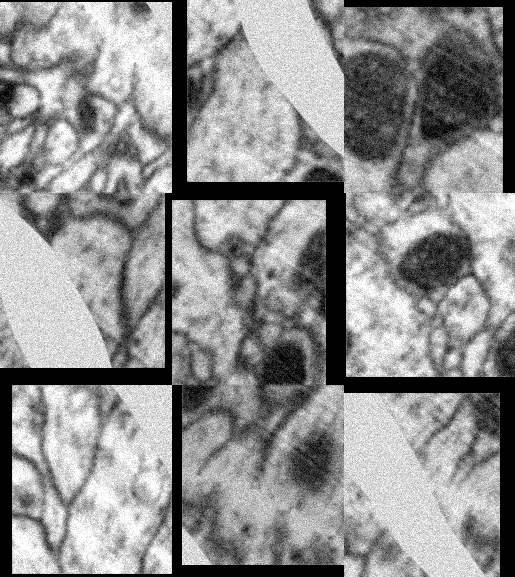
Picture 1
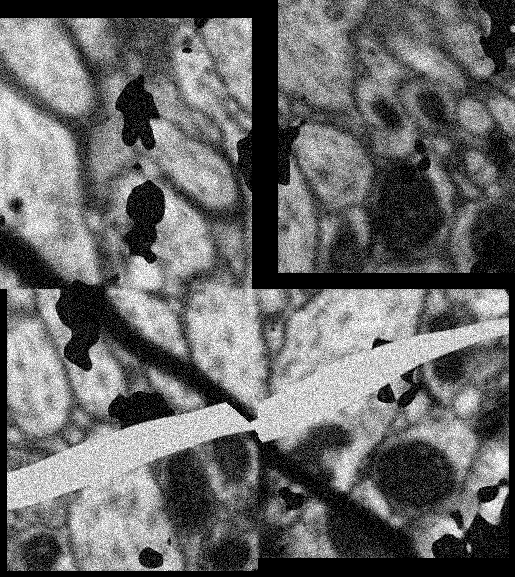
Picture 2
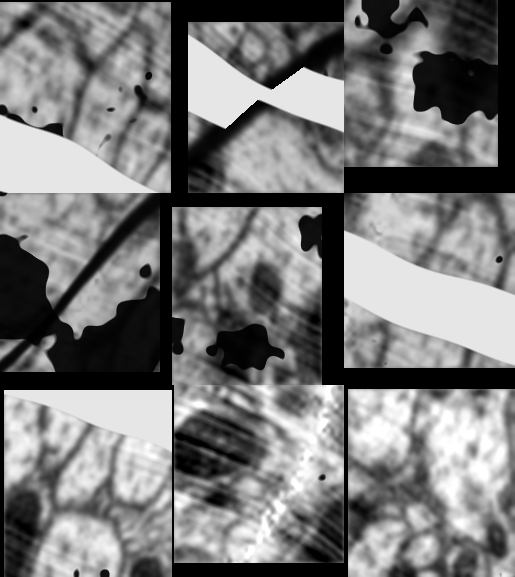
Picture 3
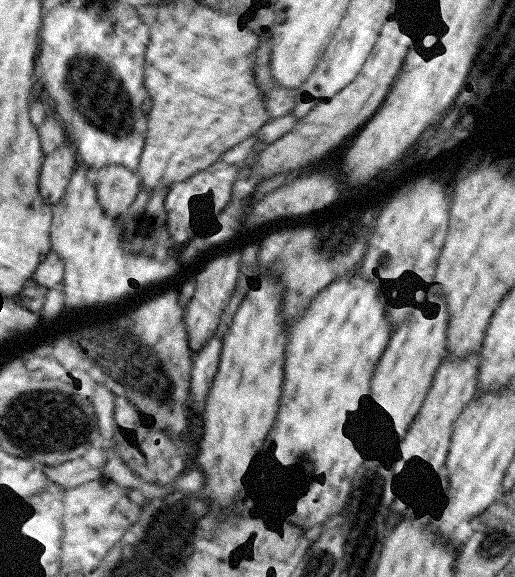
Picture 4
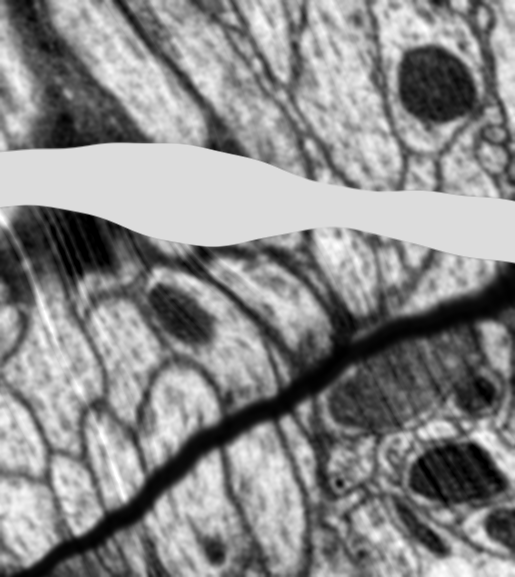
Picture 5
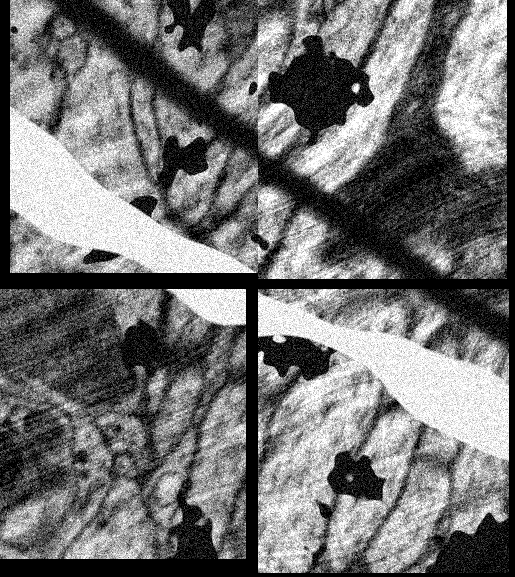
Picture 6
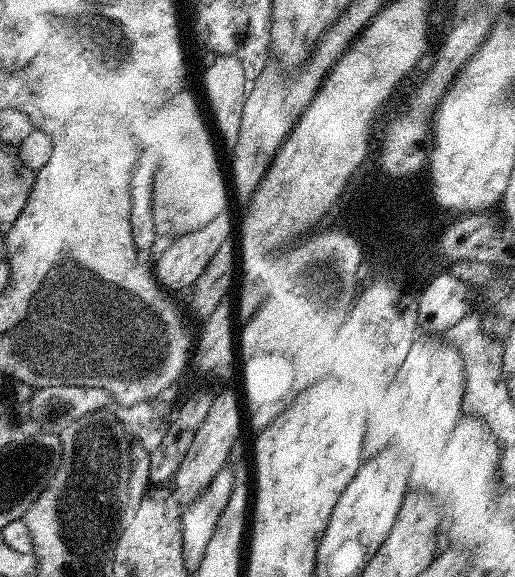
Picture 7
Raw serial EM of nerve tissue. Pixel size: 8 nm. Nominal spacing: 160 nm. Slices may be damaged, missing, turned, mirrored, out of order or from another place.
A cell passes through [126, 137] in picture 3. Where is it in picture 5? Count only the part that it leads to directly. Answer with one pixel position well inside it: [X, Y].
[84, 520]

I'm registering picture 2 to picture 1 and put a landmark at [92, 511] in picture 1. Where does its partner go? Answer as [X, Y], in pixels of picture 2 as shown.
[251, 309]

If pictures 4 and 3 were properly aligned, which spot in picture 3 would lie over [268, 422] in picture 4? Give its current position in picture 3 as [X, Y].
[232, 248]

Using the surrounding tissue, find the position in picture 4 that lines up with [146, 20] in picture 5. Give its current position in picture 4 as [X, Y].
[389, 74]

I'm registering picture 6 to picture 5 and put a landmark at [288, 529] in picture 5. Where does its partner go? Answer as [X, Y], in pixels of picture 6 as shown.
[199, 489]

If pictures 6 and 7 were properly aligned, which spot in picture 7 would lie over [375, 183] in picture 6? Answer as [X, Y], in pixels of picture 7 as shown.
[359, 193]

